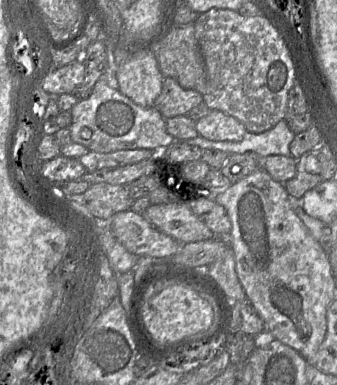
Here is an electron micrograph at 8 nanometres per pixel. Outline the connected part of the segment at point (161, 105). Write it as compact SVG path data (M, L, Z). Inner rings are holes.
M165 77L161 93L155 100L154 107L159 110L165 119L169 119L187 115L203 101L204 99L201 93L195 90L185 89L174 78Z

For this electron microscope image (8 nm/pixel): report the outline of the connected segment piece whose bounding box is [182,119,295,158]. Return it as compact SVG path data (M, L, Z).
M283 119L275 127L261 134L247 132L239 142L212 141L200 135L196 138L182 141L196 145L202 150L219 150L228 154L253 152L262 158L266 158L270 155L291 156L290 144L294 137L295 134Z

